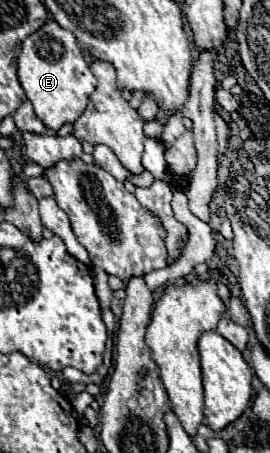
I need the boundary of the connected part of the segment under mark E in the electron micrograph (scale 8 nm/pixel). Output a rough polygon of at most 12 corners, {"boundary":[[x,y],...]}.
{"boundary":[[49,19],[17,67],[49,131],[77,121],[95,77],[77,39]]}

